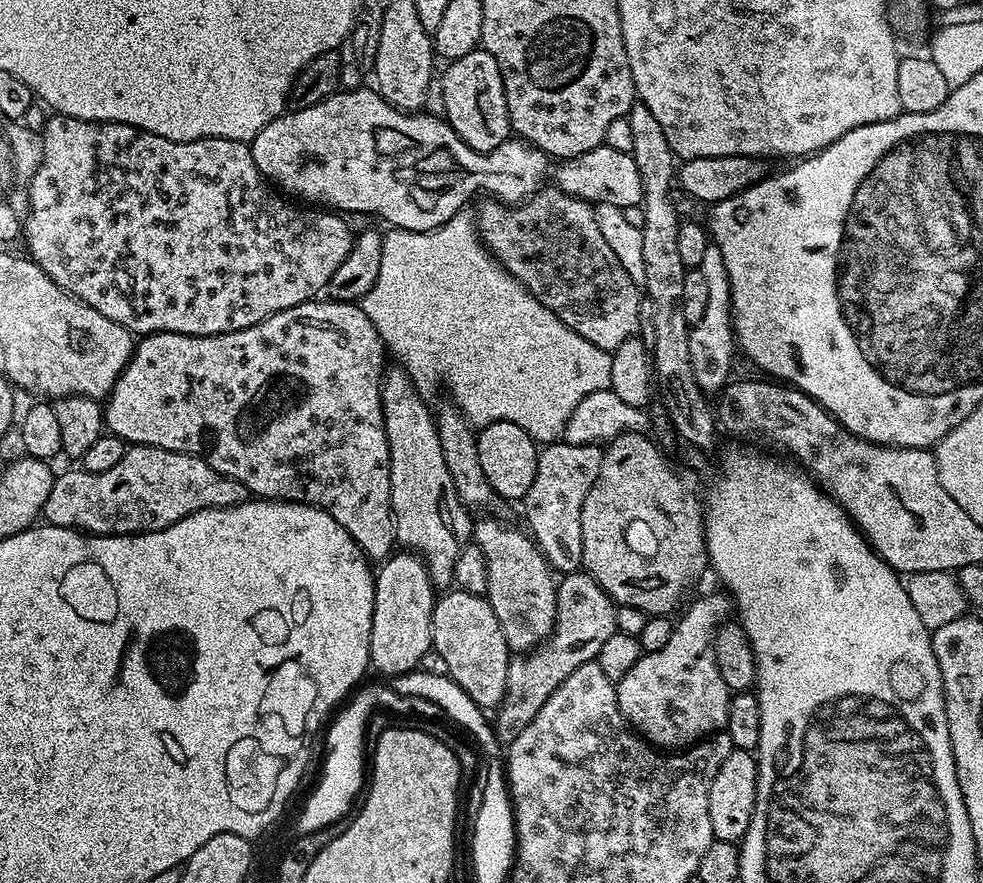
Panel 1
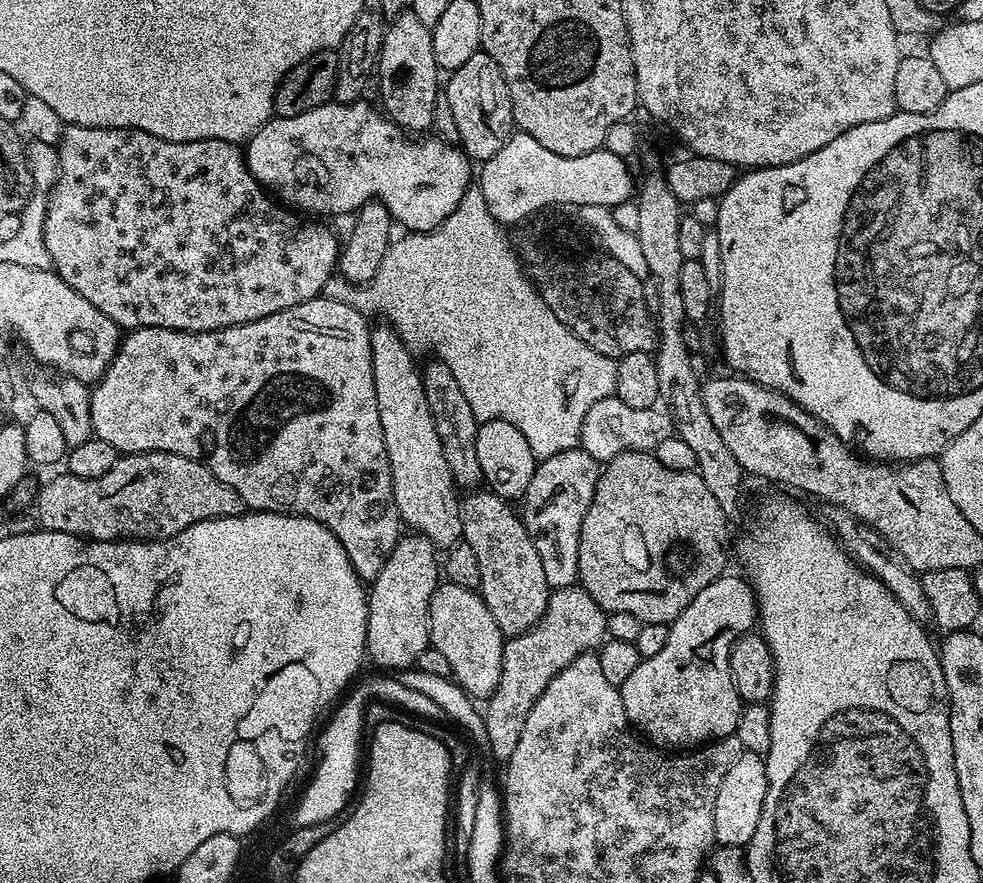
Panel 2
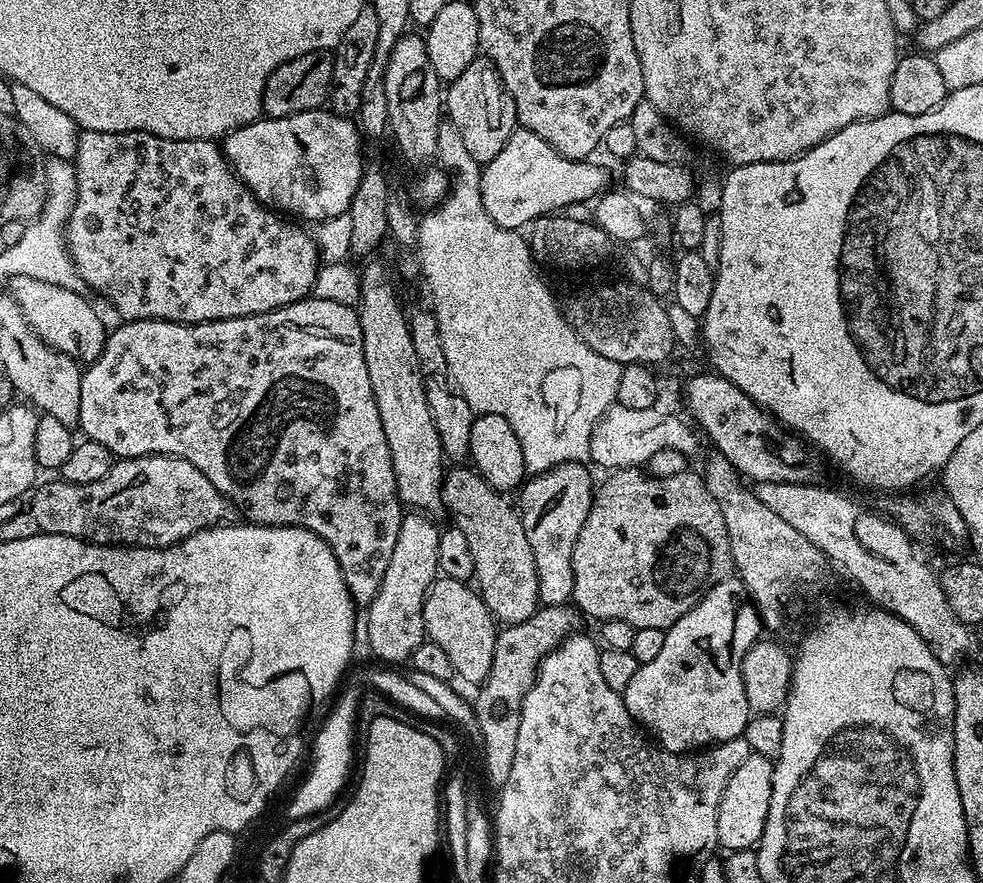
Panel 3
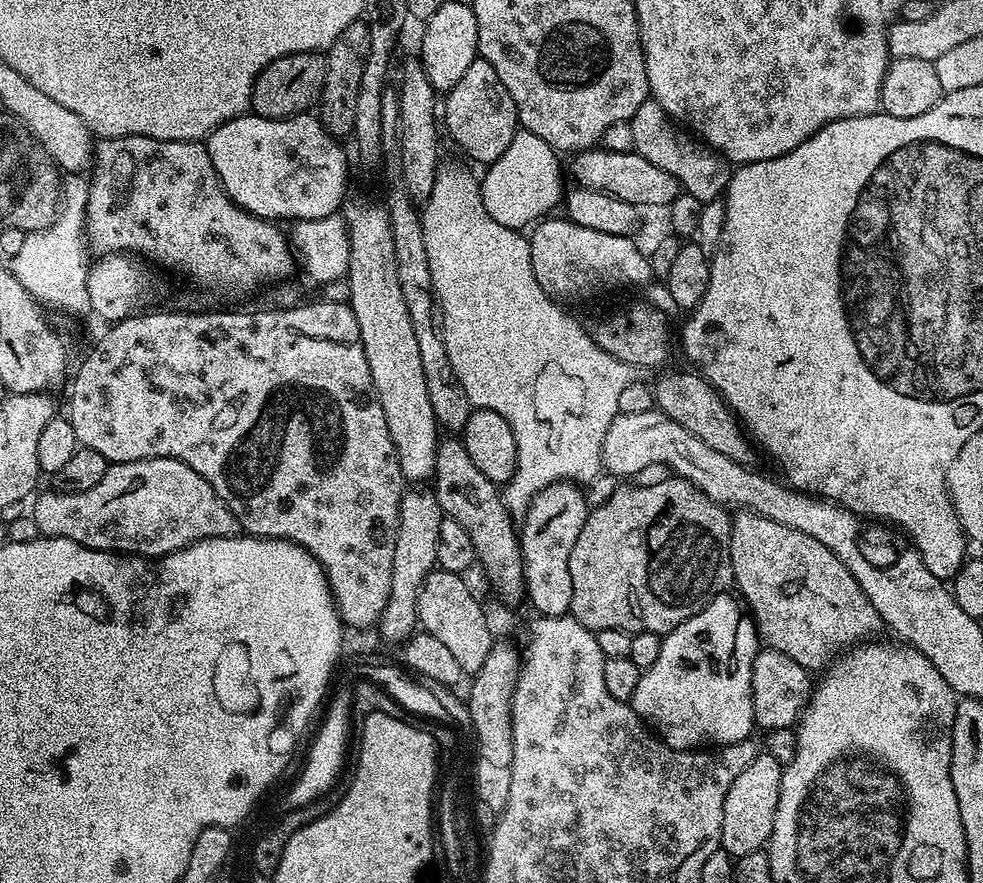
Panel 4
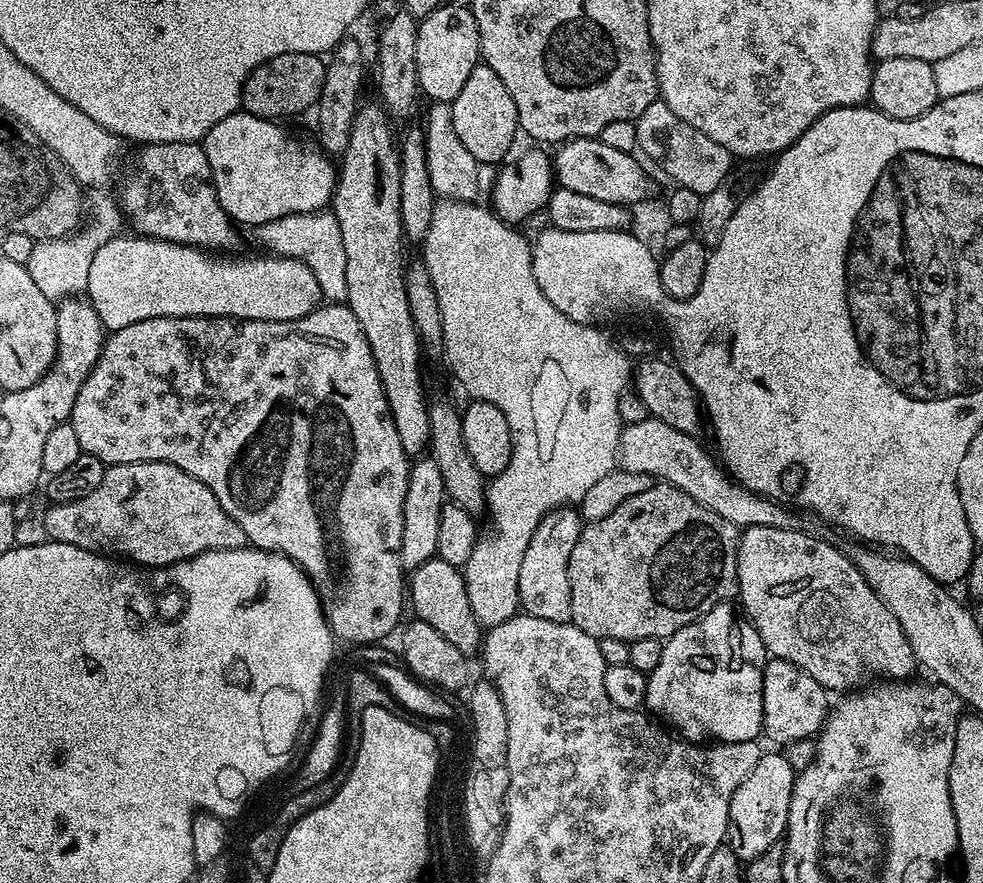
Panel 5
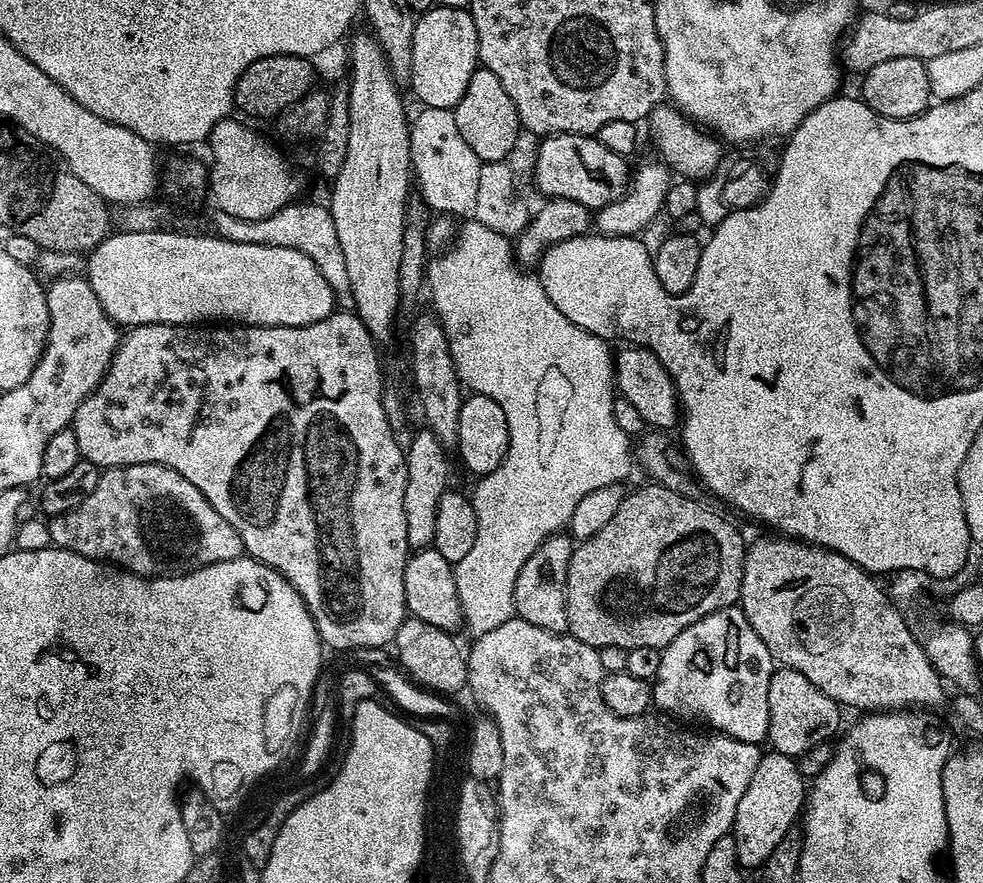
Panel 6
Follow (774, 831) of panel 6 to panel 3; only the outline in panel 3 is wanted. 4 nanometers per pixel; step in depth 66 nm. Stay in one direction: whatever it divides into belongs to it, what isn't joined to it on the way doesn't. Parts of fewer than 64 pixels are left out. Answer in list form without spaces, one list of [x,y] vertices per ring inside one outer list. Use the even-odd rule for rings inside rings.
[[[755,754],[748,756],[730,774],[726,790],[722,790],[722,802],[718,802],[718,838],[717,845],[728,852],[737,852],[743,848],[755,849],[762,838],[766,826],[766,814],[770,814],[770,790],[772,789],[773,761]]]

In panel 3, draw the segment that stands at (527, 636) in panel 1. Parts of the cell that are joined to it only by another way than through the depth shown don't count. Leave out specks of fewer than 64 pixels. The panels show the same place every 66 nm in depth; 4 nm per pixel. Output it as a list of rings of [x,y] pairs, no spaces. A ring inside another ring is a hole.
[[[471,466],[449,467],[444,473],[440,497],[443,507],[452,511],[451,523],[466,534],[474,558],[474,584],[493,617],[504,626],[526,622],[541,607],[538,570],[534,566],[534,550],[530,550],[513,501],[511,504],[507,495],[491,488]]]

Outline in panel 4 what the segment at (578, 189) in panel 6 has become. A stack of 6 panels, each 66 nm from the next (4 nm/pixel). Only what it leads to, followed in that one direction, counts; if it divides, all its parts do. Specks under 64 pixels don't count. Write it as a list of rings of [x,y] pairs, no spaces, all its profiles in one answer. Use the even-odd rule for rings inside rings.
[[[602,146],[589,148],[587,152],[577,152],[571,157],[572,176],[581,188],[602,191],[614,195],[624,202],[638,205],[668,206],[678,198],[682,191],[681,183],[675,176],[661,167],[654,166],[635,150],[631,152],[607,152]]]

